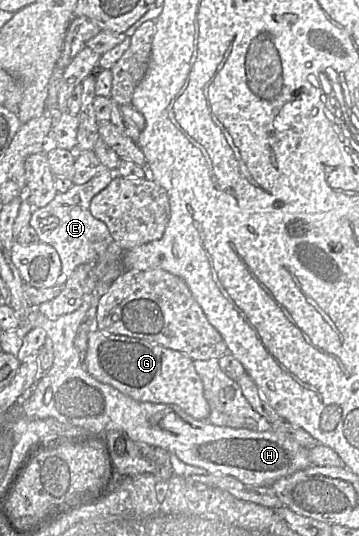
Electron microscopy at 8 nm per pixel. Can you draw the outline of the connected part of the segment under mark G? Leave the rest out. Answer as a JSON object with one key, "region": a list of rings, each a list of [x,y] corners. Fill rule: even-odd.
{"region":[[[99,329],[89,331],[88,347],[84,354],[85,368],[96,380],[111,385],[134,400],[173,404],[193,418],[207,421],[210,407],[193,361],[186,354],[157,342],[111,334]]]}

